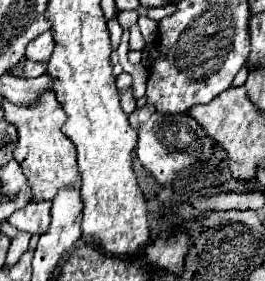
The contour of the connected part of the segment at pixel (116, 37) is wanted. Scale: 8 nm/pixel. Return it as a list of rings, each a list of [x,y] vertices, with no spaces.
[[[117,17],[109,20],[107,26],[110,34],[110,42],[112,44],[112,48],[113,50],[116,50],[119,46],[119,42],[121,41],[123,29],[117,20]]]

